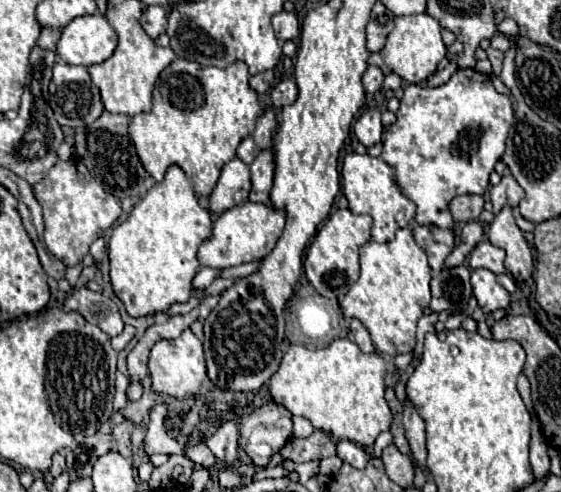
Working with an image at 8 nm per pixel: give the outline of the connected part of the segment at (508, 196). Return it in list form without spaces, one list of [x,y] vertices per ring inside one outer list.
[[[510,173],[502,175],[502,181],[490,189],[490,199],[492,199],[492,205],[494,205],[494,213],[498,213],[506,203],[516,207],[522,197],[524,197],[524,189],[516,183],[516,179]]]

